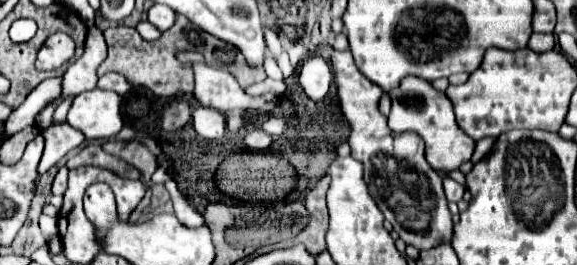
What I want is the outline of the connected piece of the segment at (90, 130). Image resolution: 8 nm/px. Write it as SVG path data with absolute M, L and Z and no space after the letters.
M83 91L75 97L67 123L87 139L111 139L123 127L121 103L123 97L115 91Z

